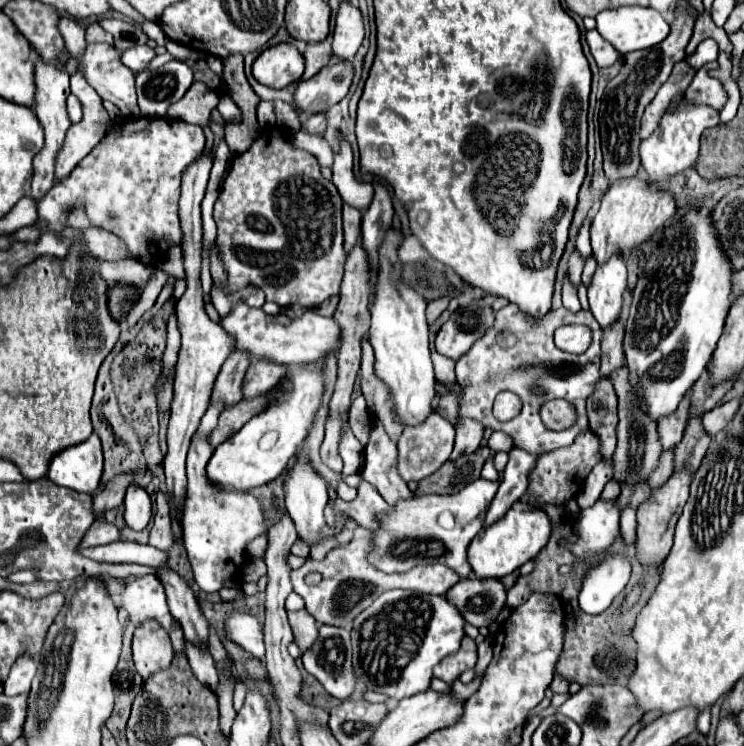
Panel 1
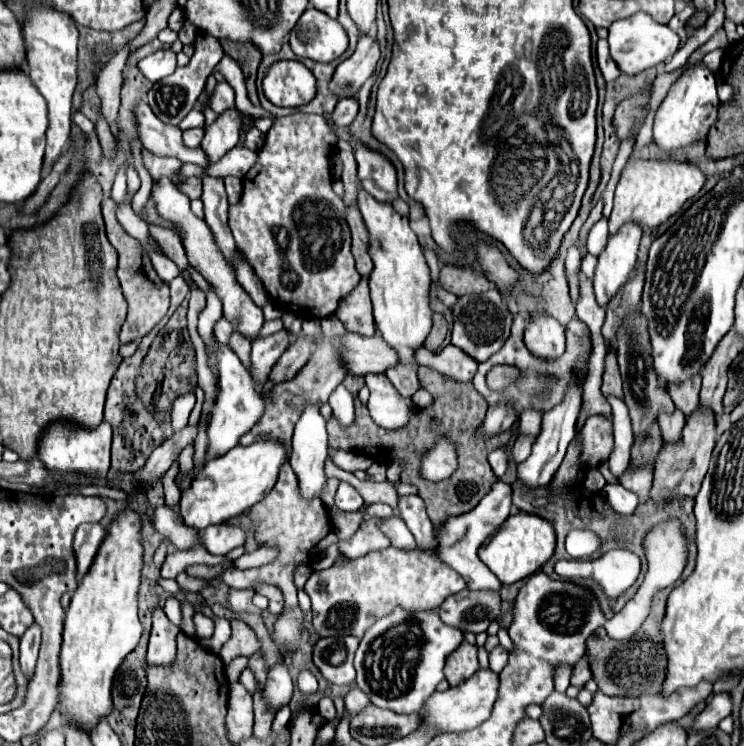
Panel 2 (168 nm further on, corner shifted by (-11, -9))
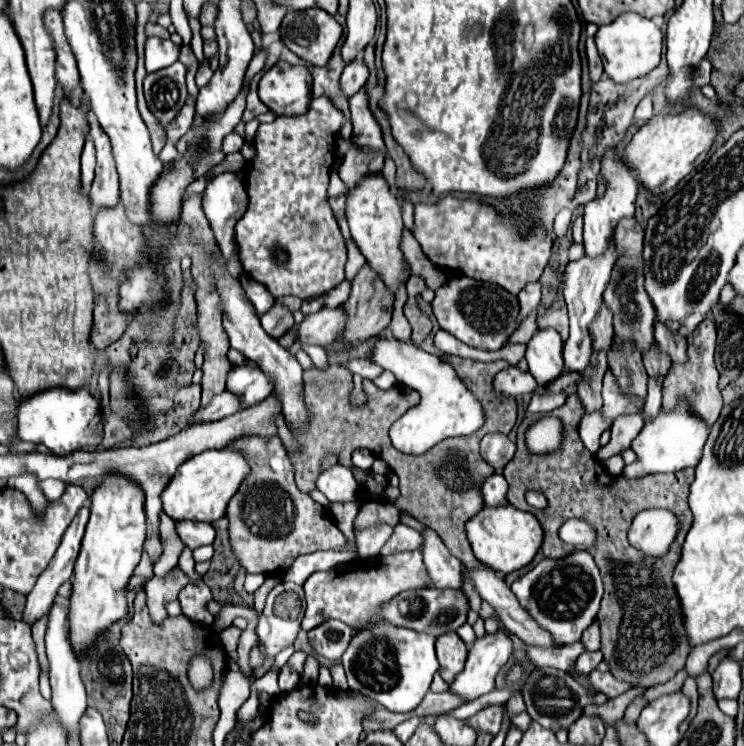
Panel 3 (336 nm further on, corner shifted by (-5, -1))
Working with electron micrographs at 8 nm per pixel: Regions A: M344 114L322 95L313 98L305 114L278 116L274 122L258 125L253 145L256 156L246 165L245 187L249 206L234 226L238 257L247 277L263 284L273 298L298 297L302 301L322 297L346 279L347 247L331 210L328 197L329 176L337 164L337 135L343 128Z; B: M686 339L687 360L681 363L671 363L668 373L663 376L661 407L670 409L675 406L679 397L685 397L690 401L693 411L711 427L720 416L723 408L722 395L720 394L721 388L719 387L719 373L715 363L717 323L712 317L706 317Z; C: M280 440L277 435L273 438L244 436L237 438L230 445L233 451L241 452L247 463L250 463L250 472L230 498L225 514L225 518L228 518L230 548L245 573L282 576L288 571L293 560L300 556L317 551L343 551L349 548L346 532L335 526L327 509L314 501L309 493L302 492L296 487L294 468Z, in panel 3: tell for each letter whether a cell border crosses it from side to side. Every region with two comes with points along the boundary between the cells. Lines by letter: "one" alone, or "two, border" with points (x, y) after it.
A: one
B: one
C: one

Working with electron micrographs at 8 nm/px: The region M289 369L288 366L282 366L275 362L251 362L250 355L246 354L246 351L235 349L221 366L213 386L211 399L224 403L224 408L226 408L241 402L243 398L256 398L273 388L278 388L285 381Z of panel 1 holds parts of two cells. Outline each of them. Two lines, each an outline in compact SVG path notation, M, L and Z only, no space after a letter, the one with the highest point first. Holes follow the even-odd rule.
M234 350L223 362L212 391L212 400L224 403L224 408L235 405L243 399L245 374L251 364L246 351Z
M252 362L245 374L243 398L256 398L273 388L278 388L285 381L289 369L288 366L275 362Z

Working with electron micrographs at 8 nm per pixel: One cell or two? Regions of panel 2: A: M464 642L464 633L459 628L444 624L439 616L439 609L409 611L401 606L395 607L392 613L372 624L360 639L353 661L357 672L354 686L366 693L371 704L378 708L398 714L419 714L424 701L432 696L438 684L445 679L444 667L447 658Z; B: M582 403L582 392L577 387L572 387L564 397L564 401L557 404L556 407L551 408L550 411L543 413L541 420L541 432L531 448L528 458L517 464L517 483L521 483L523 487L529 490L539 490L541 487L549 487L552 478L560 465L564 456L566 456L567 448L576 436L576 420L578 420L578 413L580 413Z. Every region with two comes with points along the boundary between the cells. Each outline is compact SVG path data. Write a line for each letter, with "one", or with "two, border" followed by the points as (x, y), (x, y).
A: one
B: one

